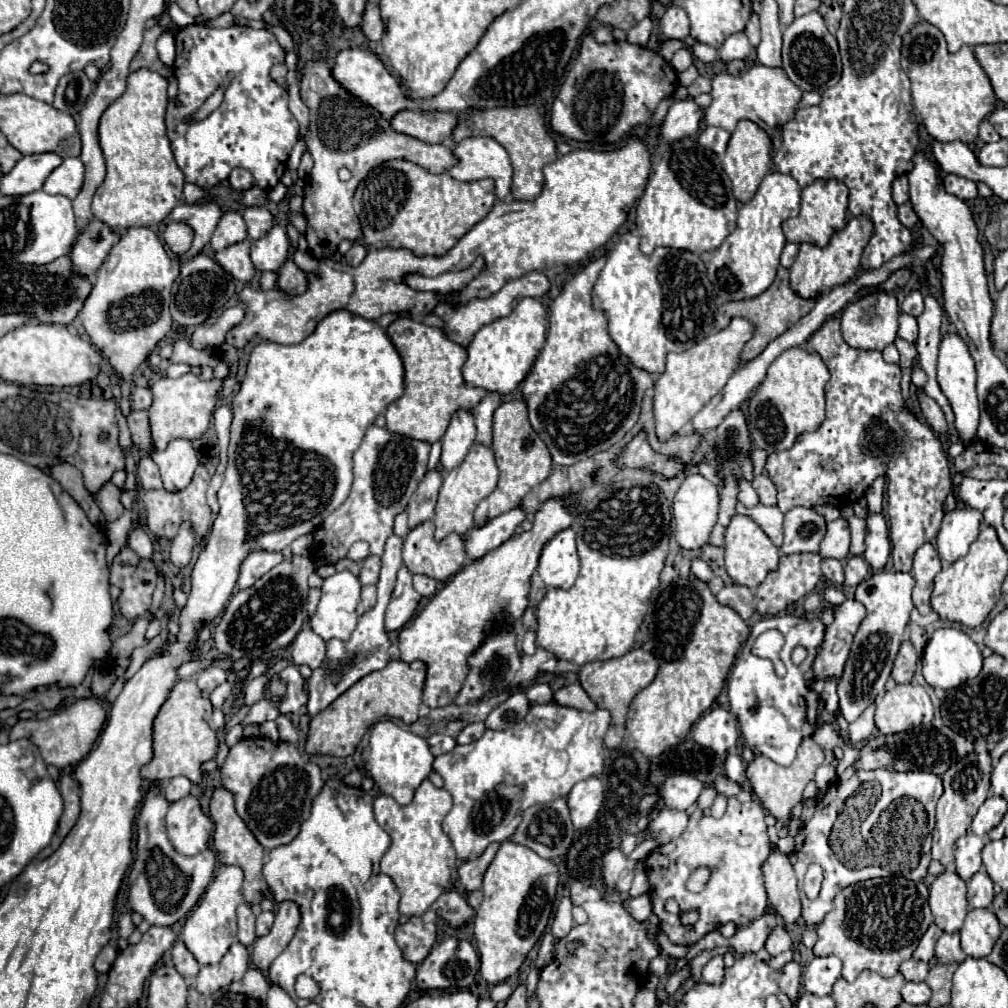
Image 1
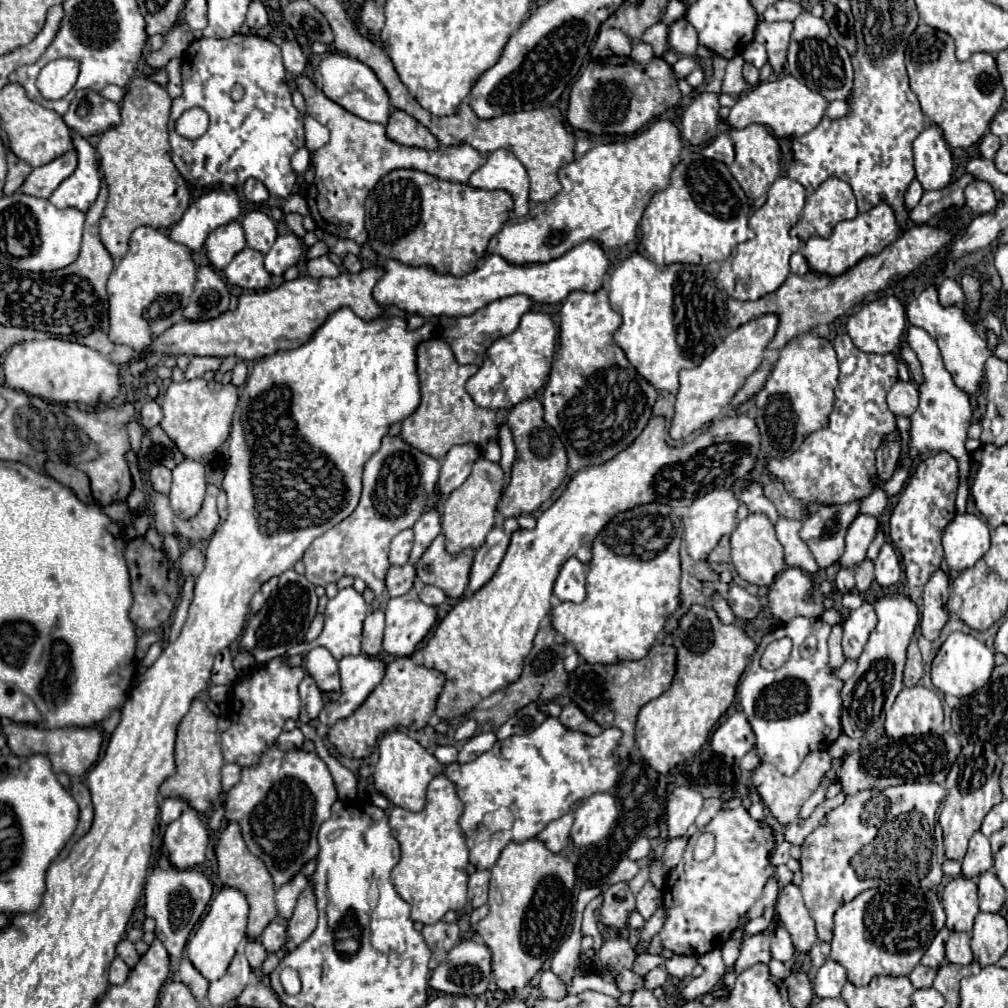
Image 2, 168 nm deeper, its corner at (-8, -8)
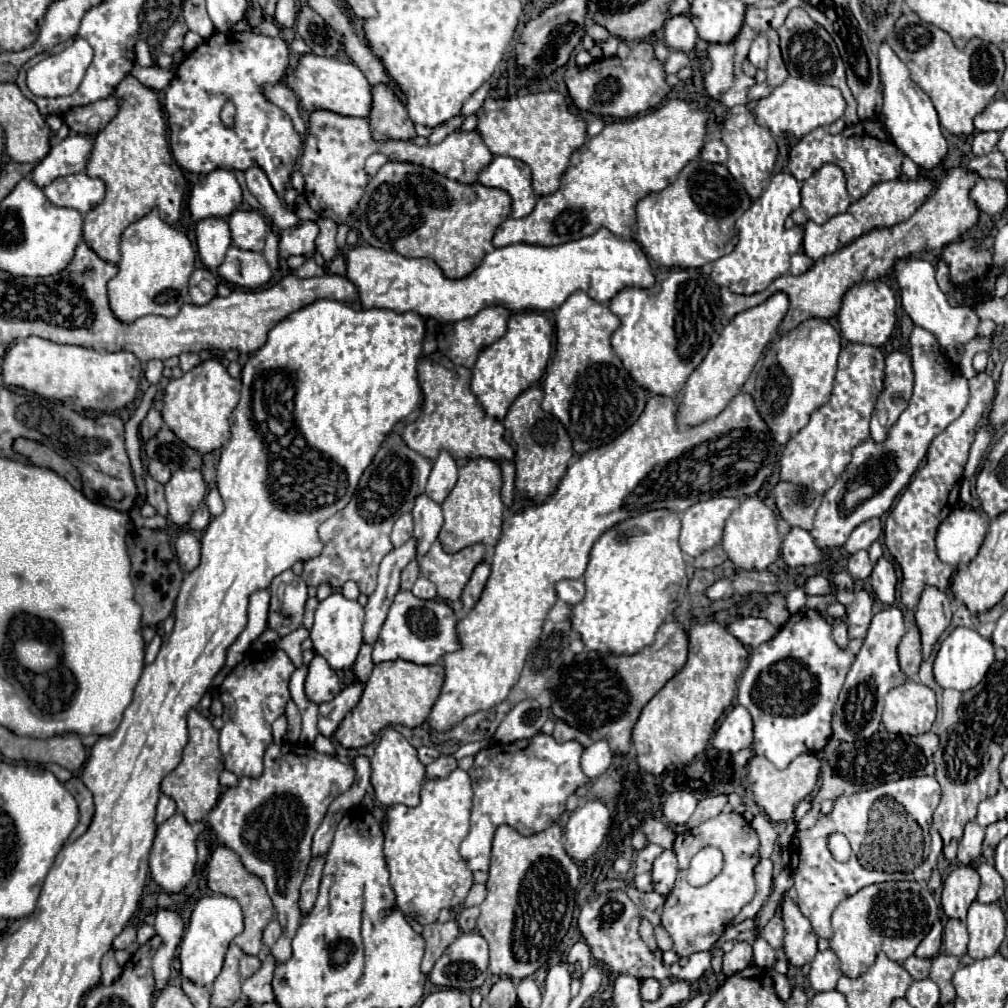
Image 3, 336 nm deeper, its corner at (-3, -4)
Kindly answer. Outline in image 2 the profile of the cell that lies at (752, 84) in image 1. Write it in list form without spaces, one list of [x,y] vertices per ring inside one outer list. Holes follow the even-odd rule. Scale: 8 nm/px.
[[[783,74],[775,82],[757,84],[751,92],[743,94],[729,112],[729,124],[733,128],[761,124],[761,126],[769,128],[773,132],[773,136],[777,136],[777,138],[803,136],[821,122],[827,104],[829,102],[821,94],[809,90],[805,84],[797,82],[791,74]]]

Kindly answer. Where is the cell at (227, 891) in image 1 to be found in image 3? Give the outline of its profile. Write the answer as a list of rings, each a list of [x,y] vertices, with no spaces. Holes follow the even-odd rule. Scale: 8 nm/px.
[[[210,894],[202,898],[190,916],[190,924],[186,926],[186,934],[180,944],[182,976],[186,976],[188,980],[200,986],[210,986],[222,970],[228,944],[240,932],[242,932],[242,908],[238,900],[224,894]]]

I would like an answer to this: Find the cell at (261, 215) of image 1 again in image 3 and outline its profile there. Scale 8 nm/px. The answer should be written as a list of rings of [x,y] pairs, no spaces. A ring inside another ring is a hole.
[[[236,210],[228,218],[230,232],[232,232],[232,244],[242,250],[254,250],[262,252],[268,226],[260,212],[256,210]]]

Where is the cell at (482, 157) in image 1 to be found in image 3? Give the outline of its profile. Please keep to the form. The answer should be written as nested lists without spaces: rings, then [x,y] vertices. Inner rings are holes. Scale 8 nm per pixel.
[[[494,156],[492,162],[478,174],[478,182],[490,188],[502,188],[512,196],[514,218],[528,216],[536,204],[536,194],[530,184],[530,168],[510,156]]]

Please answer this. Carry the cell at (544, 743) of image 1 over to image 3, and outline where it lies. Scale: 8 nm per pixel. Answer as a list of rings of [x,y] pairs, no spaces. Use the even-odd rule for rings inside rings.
[[[538,732],[530,740],[516,740],[514,744],[498,744],[496,742],[488,748],[480,750],[474,756],[474,764],[468,770],[468,776],[472,780],[472,790],[474,790],[470,832],[460,846],[460,856],[466,860],[470,870],[488,870],[491,859],[492,836],[494,836],[498,826],[508,824],[508,826],[516,828],[522,836],[530,836],[530,834],[536,834],[536,832],[550,828],[550,824],[560,820],[560,816],[566,808],[568,796],[574,794],[578,786],[586,786],[590,782],[590,778],[580,768],[582,752],[584,752],[584,746],[578,744],[576,740],[568,740],[568,742],[558,744],[552,736]]]

